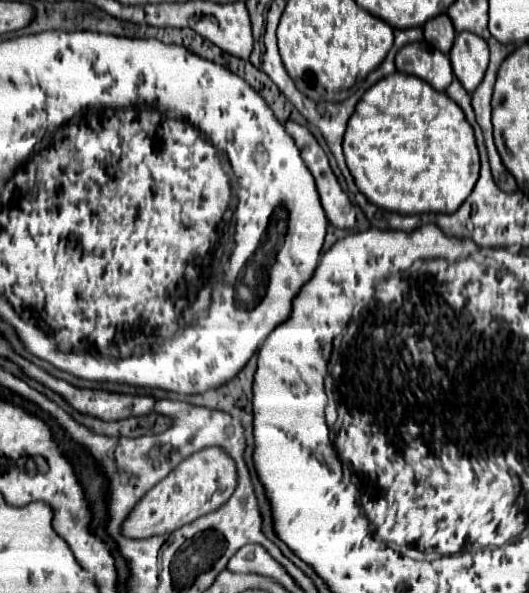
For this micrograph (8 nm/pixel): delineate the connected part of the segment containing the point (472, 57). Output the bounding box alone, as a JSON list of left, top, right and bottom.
[449,32,488,92]

